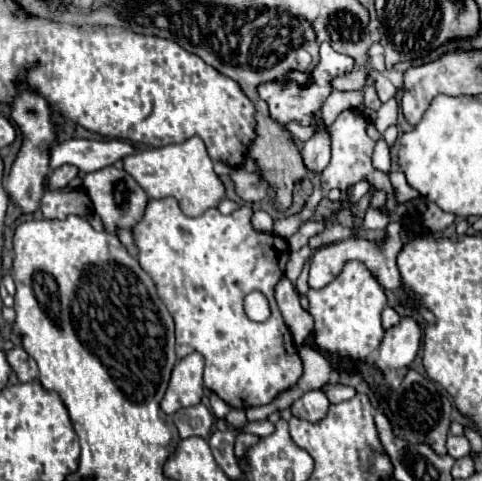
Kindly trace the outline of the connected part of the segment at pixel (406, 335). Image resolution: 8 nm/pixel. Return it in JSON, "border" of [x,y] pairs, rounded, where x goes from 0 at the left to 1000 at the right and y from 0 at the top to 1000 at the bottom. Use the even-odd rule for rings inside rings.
{"border":[[[836,661],[820,682],[803,686],[790,719],[786,744],[774,748],[774,761],[790,773],[824,769],[849,761],[869,728],[873,711],[873,678],[861,661]]]}

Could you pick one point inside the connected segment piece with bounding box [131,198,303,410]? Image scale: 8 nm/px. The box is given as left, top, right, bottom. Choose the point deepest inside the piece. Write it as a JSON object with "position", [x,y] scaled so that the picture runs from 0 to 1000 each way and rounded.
{"position":[421,555]}

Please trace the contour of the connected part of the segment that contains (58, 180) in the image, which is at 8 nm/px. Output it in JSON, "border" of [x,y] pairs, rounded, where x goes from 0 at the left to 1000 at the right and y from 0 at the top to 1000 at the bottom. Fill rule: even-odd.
{"border":[[[118,349],[102,362],[102,395],[127,395],[135,391],[151,370],[160,366],[160,349]]]}

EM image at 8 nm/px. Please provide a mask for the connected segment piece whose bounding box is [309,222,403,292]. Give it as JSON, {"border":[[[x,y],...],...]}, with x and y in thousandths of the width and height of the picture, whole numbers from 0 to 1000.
{"border":[[[807,462],[803,466],[803,495],[790,499],[790,503],[778,503],[778,499],[761,499],[761,495],[749,495],[741,486],[732,486],[716,499],[695,503],[695,507],[683,507],[683,511],[670,511],[662,520],[649,524],[645,532],[645,561],[641,561],[641,595],[645,599],[670,599],[678,595],[687,582],[695,582],[695,574],[707,565],[707,557],[716,553],[716,545],[724,541],[745,541],[753,545],[766,565],[774,570],[774,578],[803,603],[815,603],[815,607],[832,607],[832,582],[828,582],[828,561],[824,561],[824,549],[820,549],[820,536],[836,511],[832,503],[832,491],[828,491],[828,478],[832,478],[832,466],[828,462]]]}

